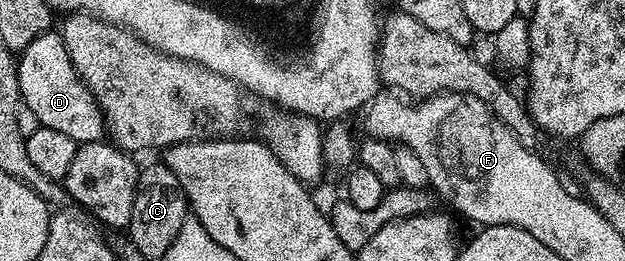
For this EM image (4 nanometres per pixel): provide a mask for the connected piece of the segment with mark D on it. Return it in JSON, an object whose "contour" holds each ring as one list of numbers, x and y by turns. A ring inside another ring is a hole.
{"contour":[[55,30,34,37,34,41,30,41,30,45,26,45,26,49,19,52,16,76,23,106,27,113,35,114,40,126,58,129,58,133,66,133,66,137,74,137,77,145,98,143,105,138,104,114,101,113,100,106,96,104,96,99,90,93,90,89,81,81,79,73,70,61,70,53,66,53,64,39]]}

